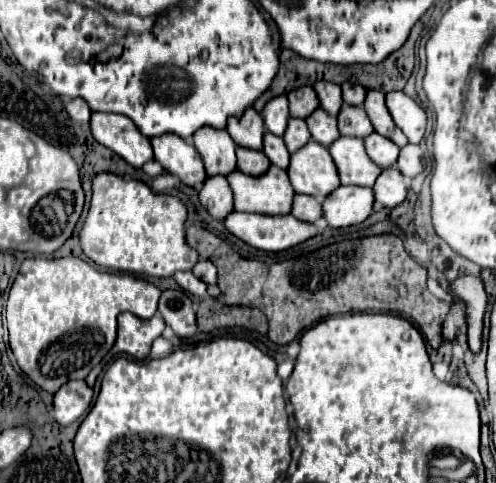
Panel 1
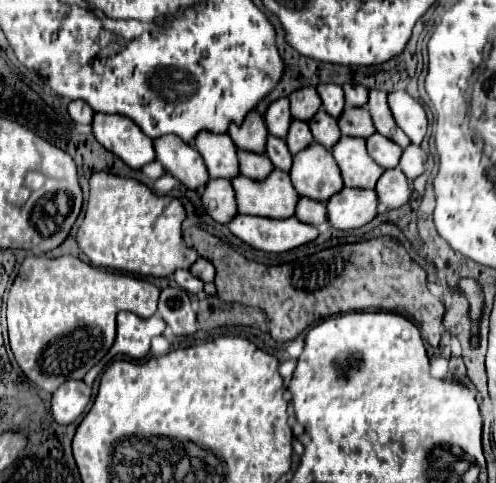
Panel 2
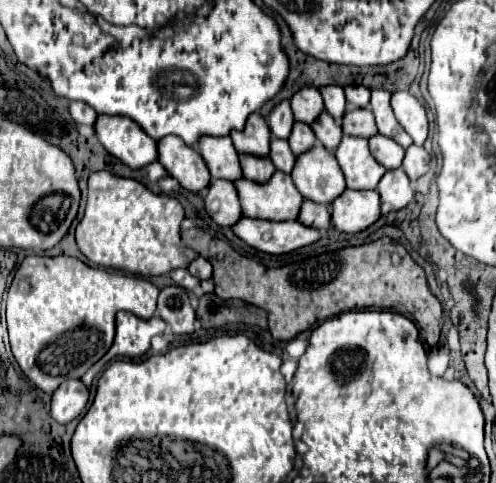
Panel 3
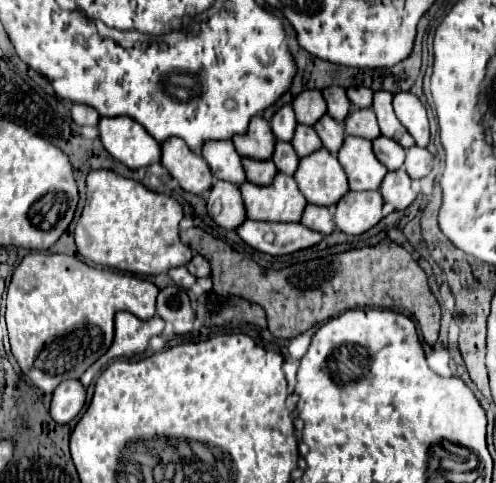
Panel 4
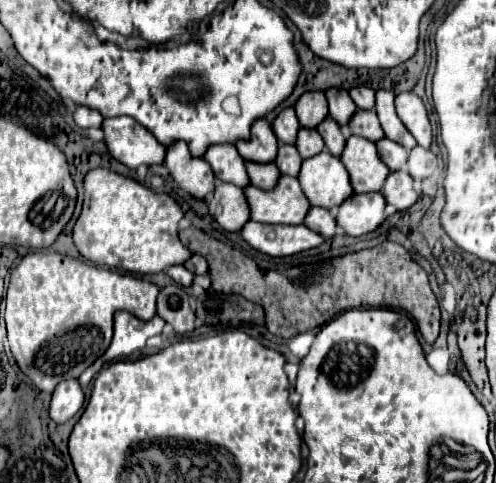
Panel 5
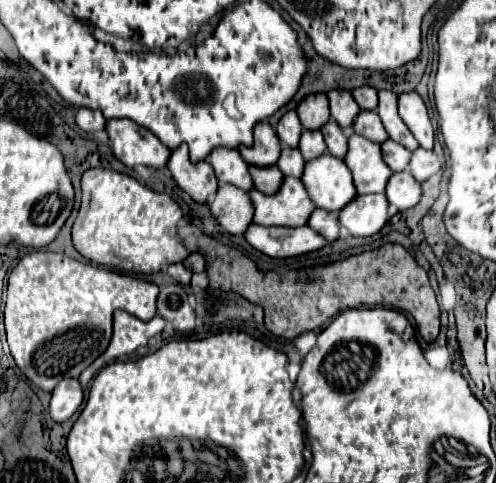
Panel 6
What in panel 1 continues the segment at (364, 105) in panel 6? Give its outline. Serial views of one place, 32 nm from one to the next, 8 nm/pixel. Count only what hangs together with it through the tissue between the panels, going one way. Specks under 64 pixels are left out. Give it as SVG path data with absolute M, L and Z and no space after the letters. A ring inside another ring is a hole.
M344 82L342 84L342 96L344 96L344 102L348 106L362 106L364 100L366 100L366 88L360 86L360 84Z

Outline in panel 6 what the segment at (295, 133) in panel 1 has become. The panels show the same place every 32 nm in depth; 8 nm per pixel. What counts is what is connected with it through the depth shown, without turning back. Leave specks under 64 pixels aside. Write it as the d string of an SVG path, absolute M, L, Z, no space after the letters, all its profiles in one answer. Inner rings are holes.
M304 130L302 132L302 138L300 138L300 152L304 156L304 160L314 160L316 156L322 156L324 154L324 136L316 130L316 132L308 132Z

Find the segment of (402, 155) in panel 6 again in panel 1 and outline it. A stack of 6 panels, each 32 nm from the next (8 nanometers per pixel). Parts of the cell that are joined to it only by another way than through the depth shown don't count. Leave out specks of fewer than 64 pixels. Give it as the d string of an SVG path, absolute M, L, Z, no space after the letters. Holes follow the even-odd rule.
M378 132L366 136L366 138L364 138L364 146L366 146L368 156L370 156L380 168L390 168L390 166L394 166L396 160L398 160L398 154L400 154L400 148L398 148L392 140L380 136Z

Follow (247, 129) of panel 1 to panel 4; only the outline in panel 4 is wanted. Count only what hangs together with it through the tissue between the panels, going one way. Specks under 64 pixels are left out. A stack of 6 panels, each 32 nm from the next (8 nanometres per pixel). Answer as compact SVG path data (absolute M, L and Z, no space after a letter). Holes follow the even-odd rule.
M262 116L252 118L248 136L236 136L234 140L236 152L242 158L252 158L252 160L270 160L274 156L274 144L276 138L272 134L272 128Z

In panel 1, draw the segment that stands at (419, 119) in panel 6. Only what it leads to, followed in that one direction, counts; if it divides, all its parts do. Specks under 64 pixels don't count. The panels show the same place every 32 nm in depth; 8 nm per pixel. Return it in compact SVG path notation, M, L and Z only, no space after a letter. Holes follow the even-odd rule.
M388 92L386 104L396 126L406 134L410 144L418 144L426 132L426 112L422 106L404 92Z

